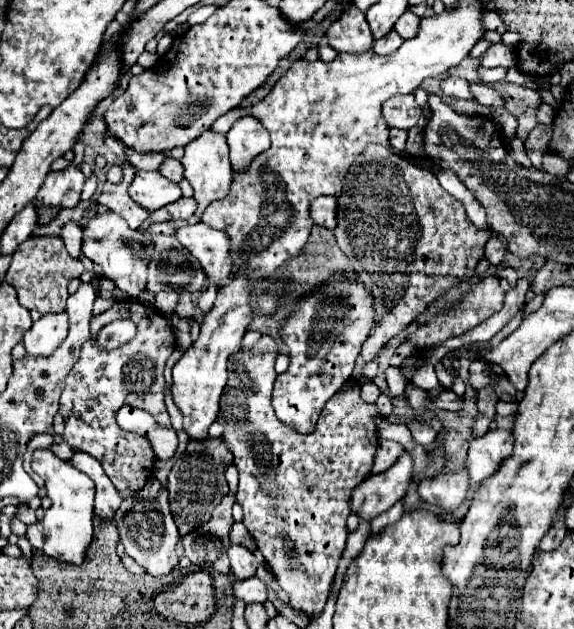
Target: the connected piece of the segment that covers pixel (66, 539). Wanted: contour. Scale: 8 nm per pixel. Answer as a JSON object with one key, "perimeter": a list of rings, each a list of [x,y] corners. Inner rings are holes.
{"perimeter":[[[36,449],[32,455],[32,471],[44,479],[46,495],[52,499],[52,507],[44,513],[34,527],[26,529],[26,539],[30,541],[34,551],[42,551],[44,555],[80,565],[86,559],[86,549],[92,541],[94,525],[92,525],[92,509],[94,509],[94,483],[88,475],[74,469],[70,463],[58,459],[50,449]]]}

